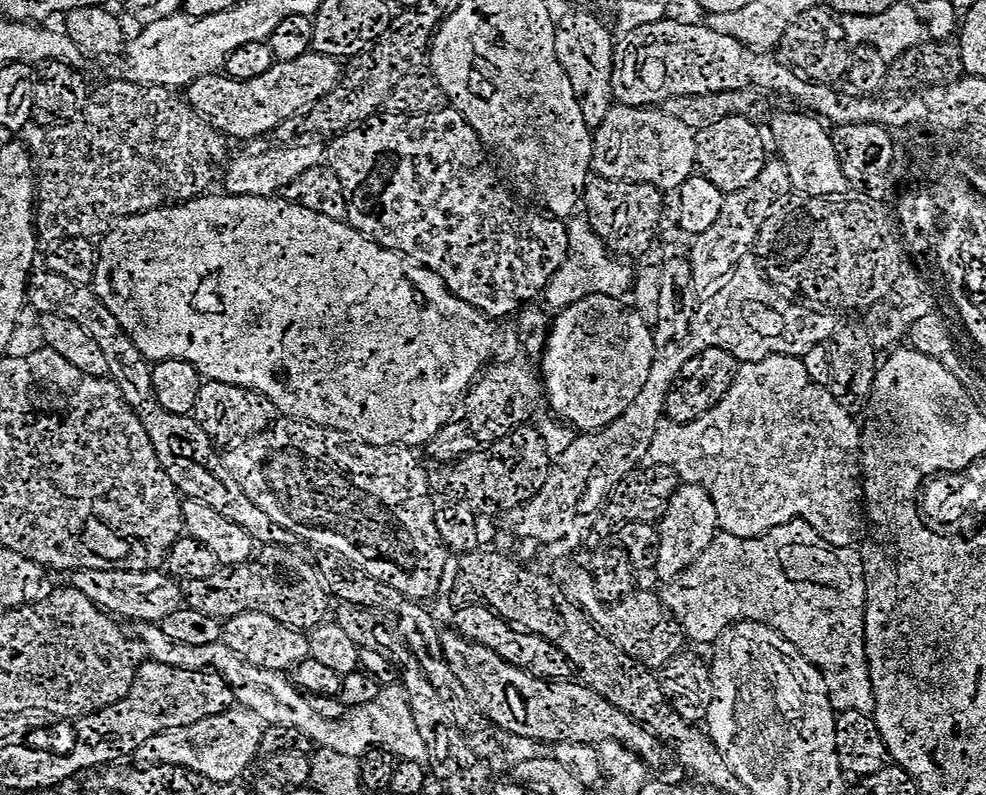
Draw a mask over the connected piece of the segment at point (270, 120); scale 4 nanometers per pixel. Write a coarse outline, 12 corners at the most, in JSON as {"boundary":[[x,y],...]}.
{"boundary":[[309,51],[262,78],[198,78],[186,99],[225,137],[256,140],[342,79]]}

